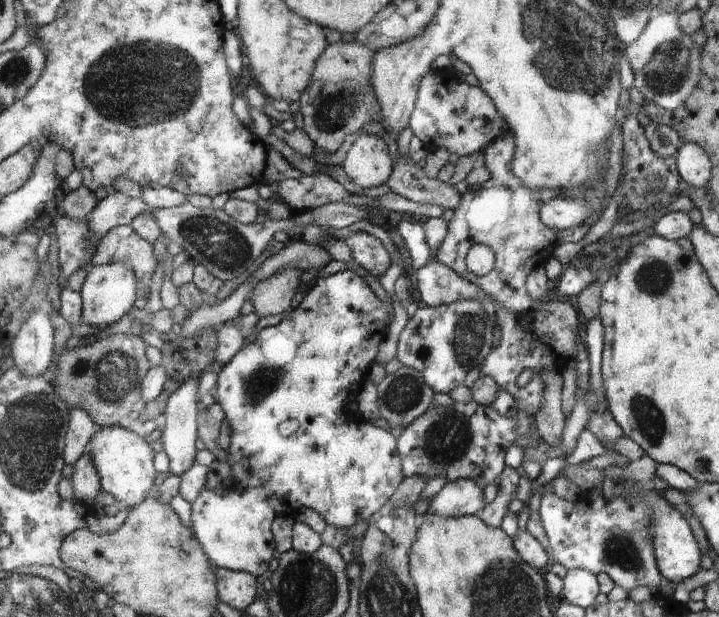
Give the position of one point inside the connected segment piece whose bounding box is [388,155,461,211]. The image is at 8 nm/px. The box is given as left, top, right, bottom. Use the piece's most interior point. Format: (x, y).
(408, 180)

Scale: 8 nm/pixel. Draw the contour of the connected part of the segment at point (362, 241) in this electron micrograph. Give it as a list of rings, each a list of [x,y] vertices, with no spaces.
[[[354,232],[344,239],[350,248],[353,260],[376,278],[384,275],[391,266],[391,260],[385,247],[378,238],[366,232]]]

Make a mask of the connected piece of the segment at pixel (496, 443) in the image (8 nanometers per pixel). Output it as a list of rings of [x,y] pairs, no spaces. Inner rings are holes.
[[[454,402],[452,406],[439,406],[433,403],[427,412],[416,418],[397,441],[397,450],[404,463],[405,478],[423,477],[431,480],[436,476],[444,478],[447,483],[456,480],[472,480],[484,490],[489,484],[499,488],[502,472],[505,471],[505,456],[507,449],[519,438],[519,425],[514,415],[505,416],[494,409],[493,404],[477,404],[470,402]]]

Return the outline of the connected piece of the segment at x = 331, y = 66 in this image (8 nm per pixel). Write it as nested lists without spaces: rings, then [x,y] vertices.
[[[344,37],[330,44],[317,61],[312,83],[300,100],[300,111],[304,117],[302,129],[310,137],[316,148],[324,152],[336,153],[348,134],[358,134],[362,124],[374,123],[377,98],[370,84],[370,60],[372,49],[366,48],[354,37]]]

